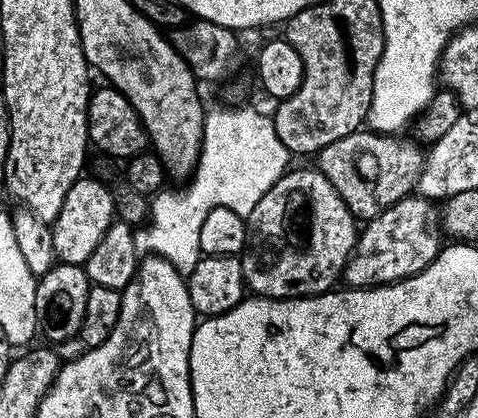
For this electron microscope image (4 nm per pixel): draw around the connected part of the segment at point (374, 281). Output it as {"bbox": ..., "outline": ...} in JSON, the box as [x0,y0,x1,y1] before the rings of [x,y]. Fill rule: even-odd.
{"bbox":[342,196,441,290],"outline":[[[408,196],[370,219],[359,231],[355,250],[343,269],[342,281],[348,287],[366,290],[411,278],[426,268],[441,249],[441,218],[436,211],[435,214],[431,211],[427,202],[430,201],[423,196]]]}

